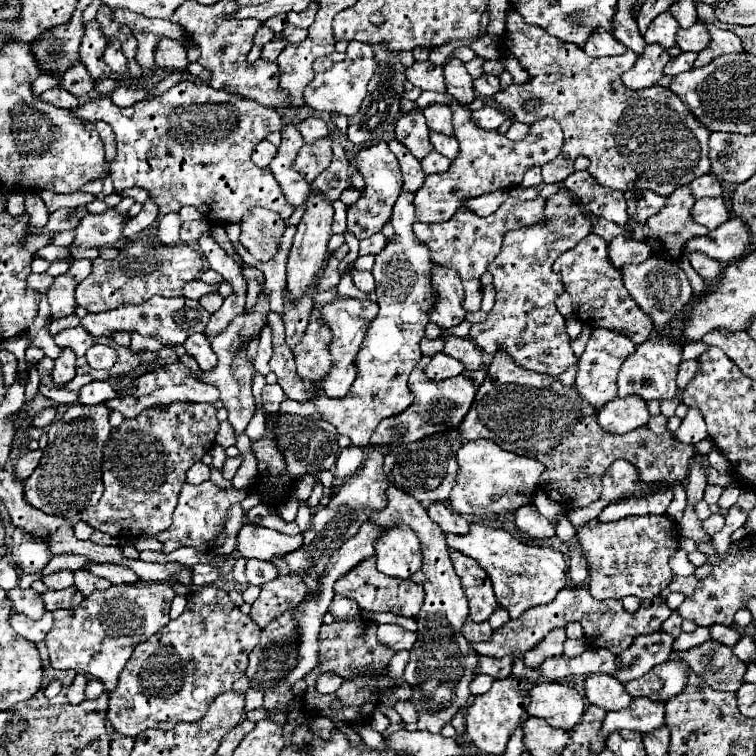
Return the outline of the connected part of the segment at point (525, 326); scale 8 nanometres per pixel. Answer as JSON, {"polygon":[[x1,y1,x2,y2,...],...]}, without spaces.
{"polygon":[[557,192,546,199,545,217,545,222,537,226,505,234,499,256,489,264,497,290,495,306,483,324,471,326,469,338,487,354,505,350,521,368,559,376,577,358,569,346,571,338,565,330,565,318,555,308,555,298,563,294,563,282,551,270,551,264,591,234,593,226,569,192]]}

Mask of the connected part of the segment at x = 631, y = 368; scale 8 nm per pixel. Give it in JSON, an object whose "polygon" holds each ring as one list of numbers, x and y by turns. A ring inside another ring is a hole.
{"polygon":[[651,336,647,342,639,344,635,352,623,362,617,378,617,396,625,398,631,394,641,396,643,400,665,400,665,398,675,398,677,396,677,370,681,364,681,350,683,344,677,344,675,338,671,336]]}

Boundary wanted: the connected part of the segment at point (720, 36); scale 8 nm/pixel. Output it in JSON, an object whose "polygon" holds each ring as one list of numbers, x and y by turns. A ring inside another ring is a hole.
{"polygon":[[697,20,701,22,707,30,709,30,709,36,711,36,711,42,705,50,699,52,697,60,695,60,695,66,701,68,705,64,709,64,713,58,721,56,721,54,731,54,731,52,743,52,743,46,741,46,741,40,733,34,733,32,727,32,727,30,721,30,705,20]]}

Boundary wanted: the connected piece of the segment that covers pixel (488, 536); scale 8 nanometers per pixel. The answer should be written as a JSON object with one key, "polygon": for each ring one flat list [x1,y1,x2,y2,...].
{"polygon":[[471,524,469,534,455,536,447,534,447,544,465,556,471,556,491,578,499,606,507,608,513,620,517,620,525,610,551,602,559,590,569,584,567,562,561,552,541,546,529,546,513,538,505,530,489,528,483,524]]}

